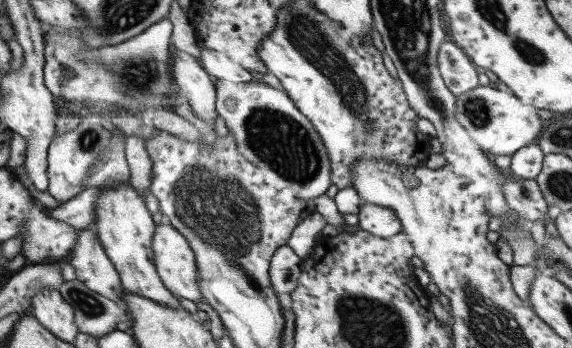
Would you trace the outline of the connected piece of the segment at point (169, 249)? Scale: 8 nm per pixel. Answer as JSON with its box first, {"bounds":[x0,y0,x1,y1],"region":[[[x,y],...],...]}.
{"bounds":[154,218,206,302],"region":[[[158,218],[154,253],[158,273],[173,294],[193,302],[206,302],[198,283],[198,264],[193,247],[179,229],[163,218]]]}

